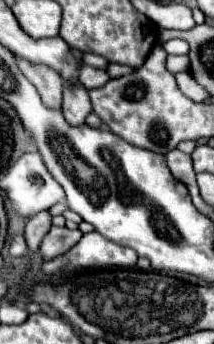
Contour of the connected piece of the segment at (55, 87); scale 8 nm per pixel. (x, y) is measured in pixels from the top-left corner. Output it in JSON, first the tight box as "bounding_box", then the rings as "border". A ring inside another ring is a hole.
{"bounding_box":[17,58,63,110],"border":[[[17,58],[17,62],[19,62],[21,72],[37,86],[43,102],[49,108],[61,110],[61,100],[63,100],[63,80],[61,80],[61,76],[47,66],[35,66],[35,64],[21,60],[21,58]]]}

